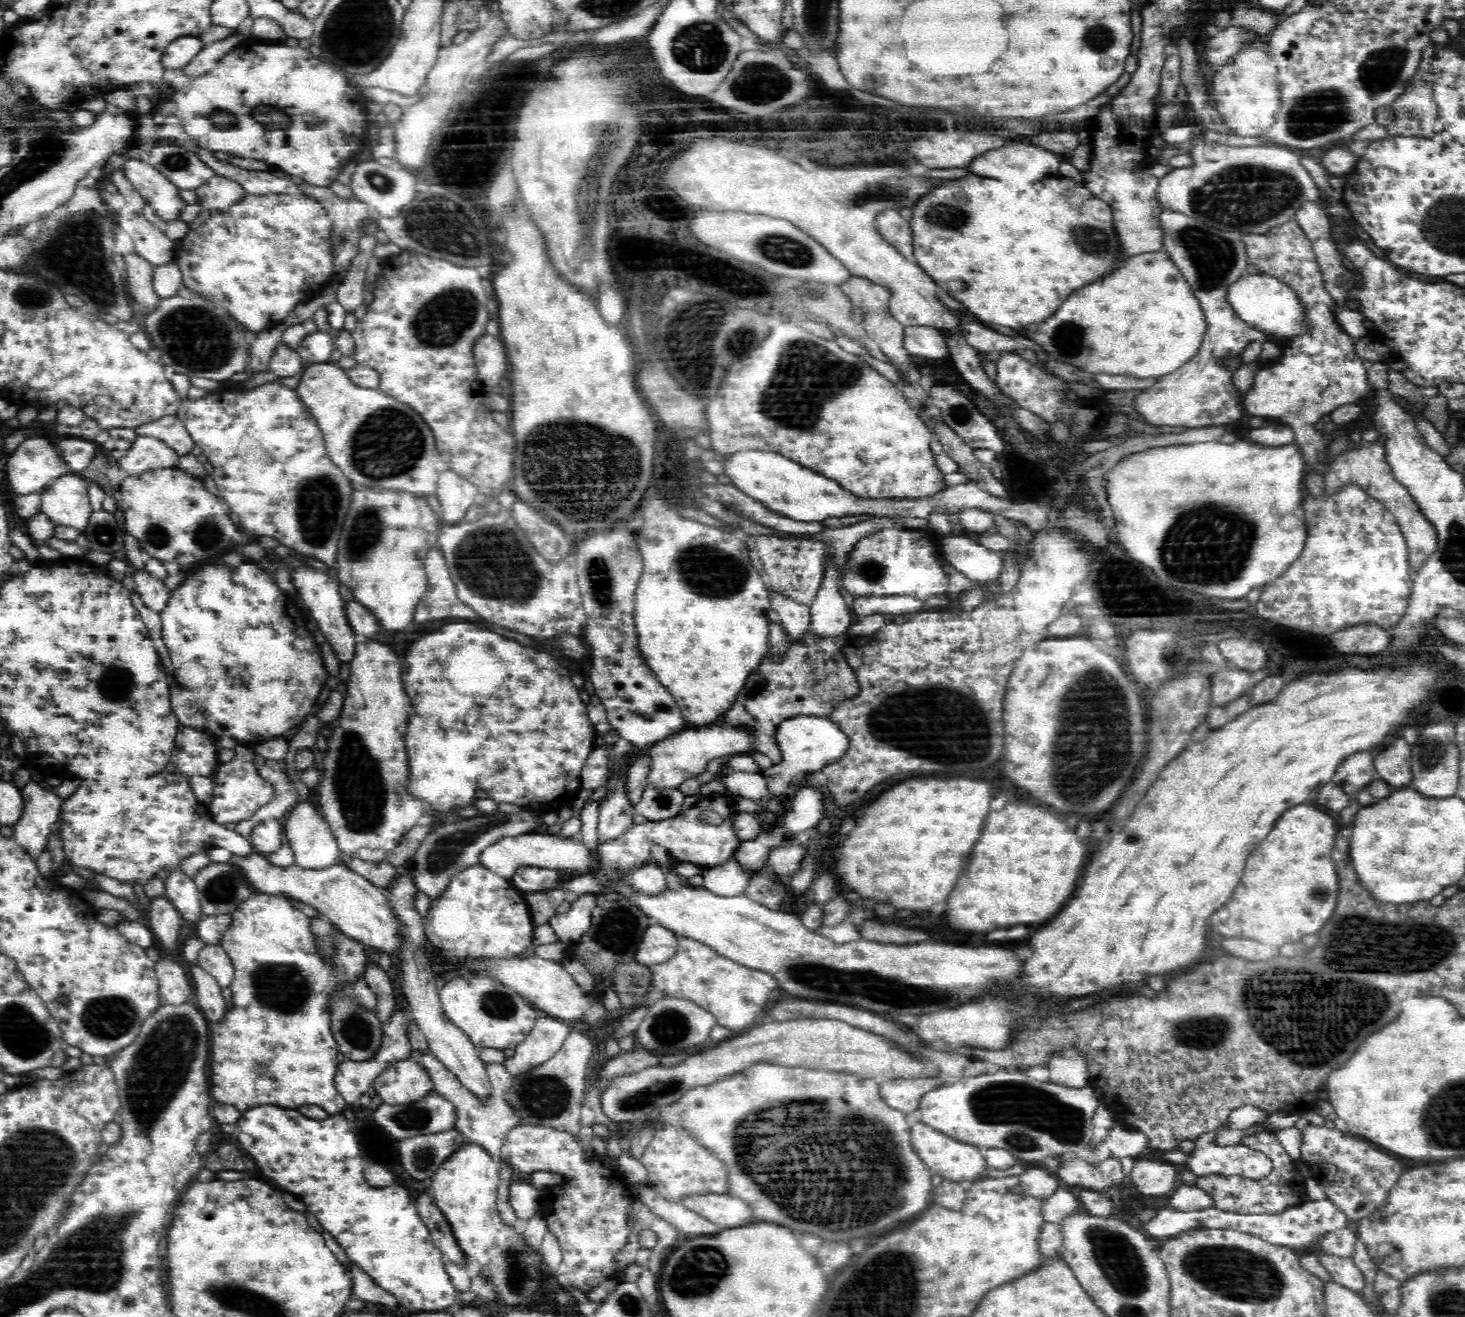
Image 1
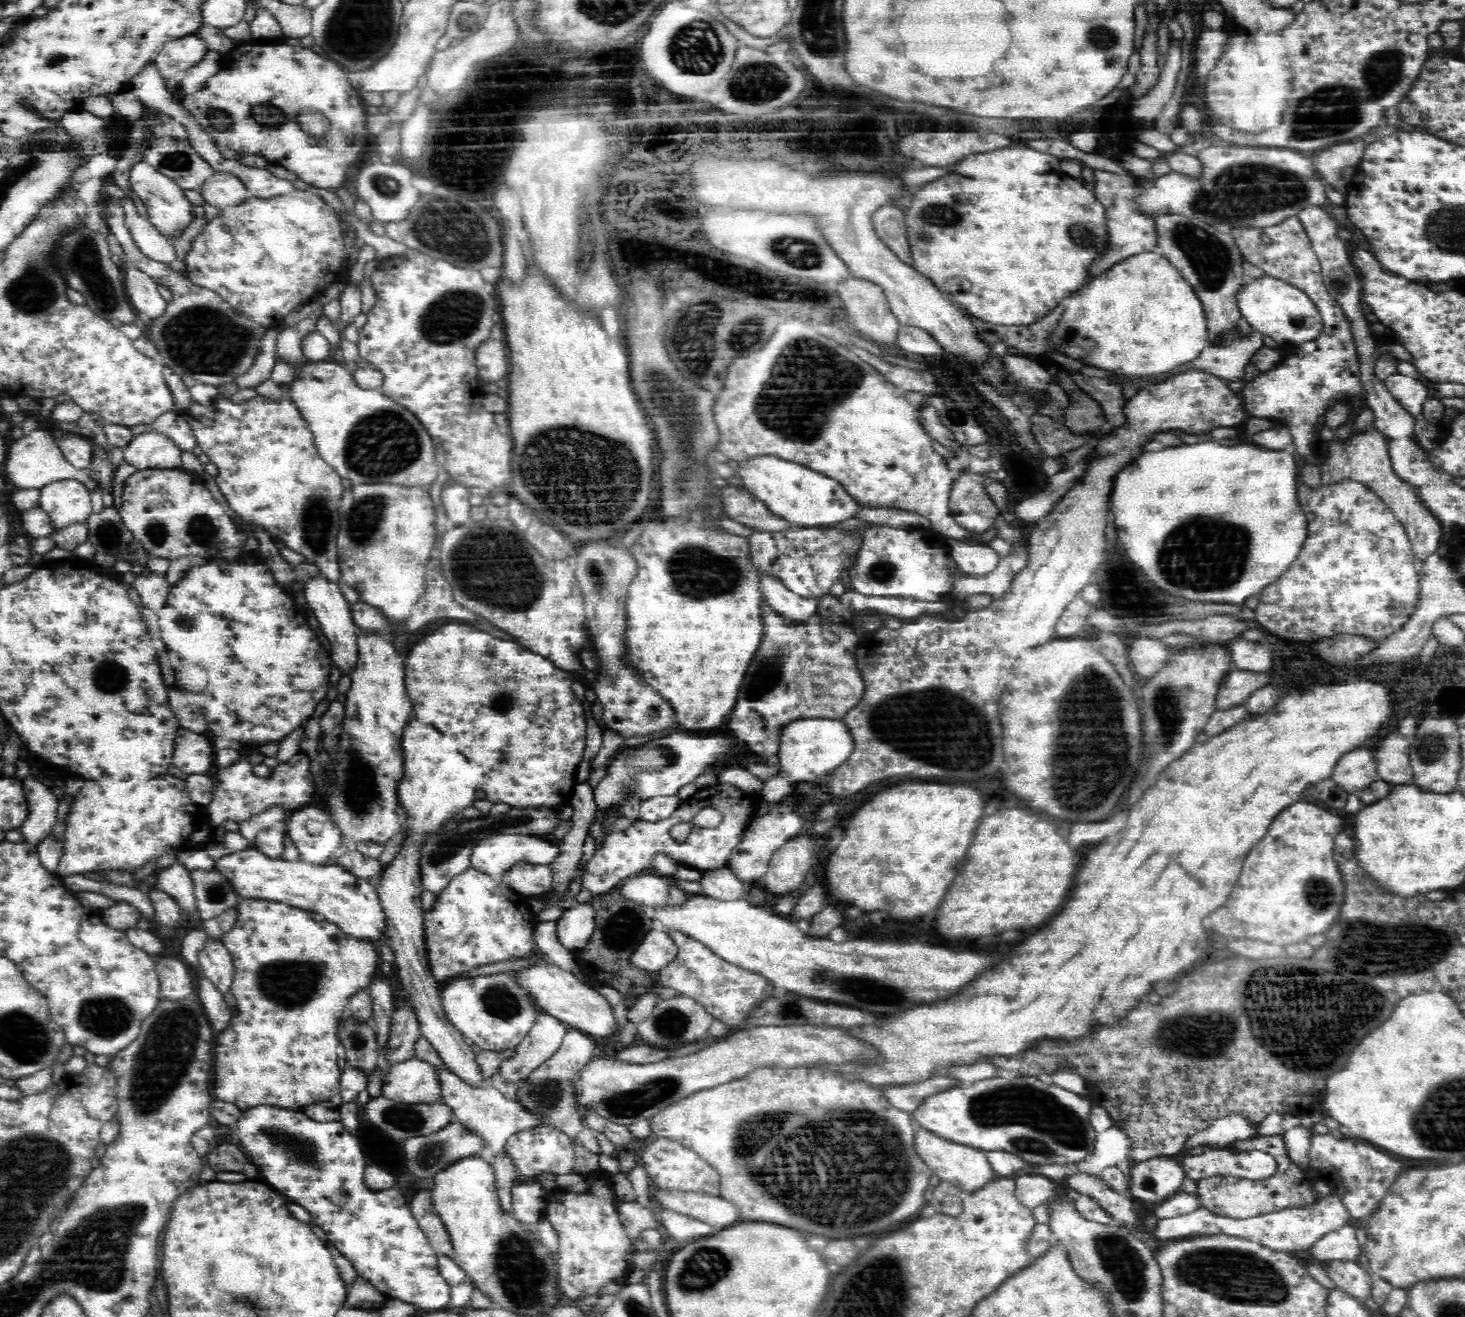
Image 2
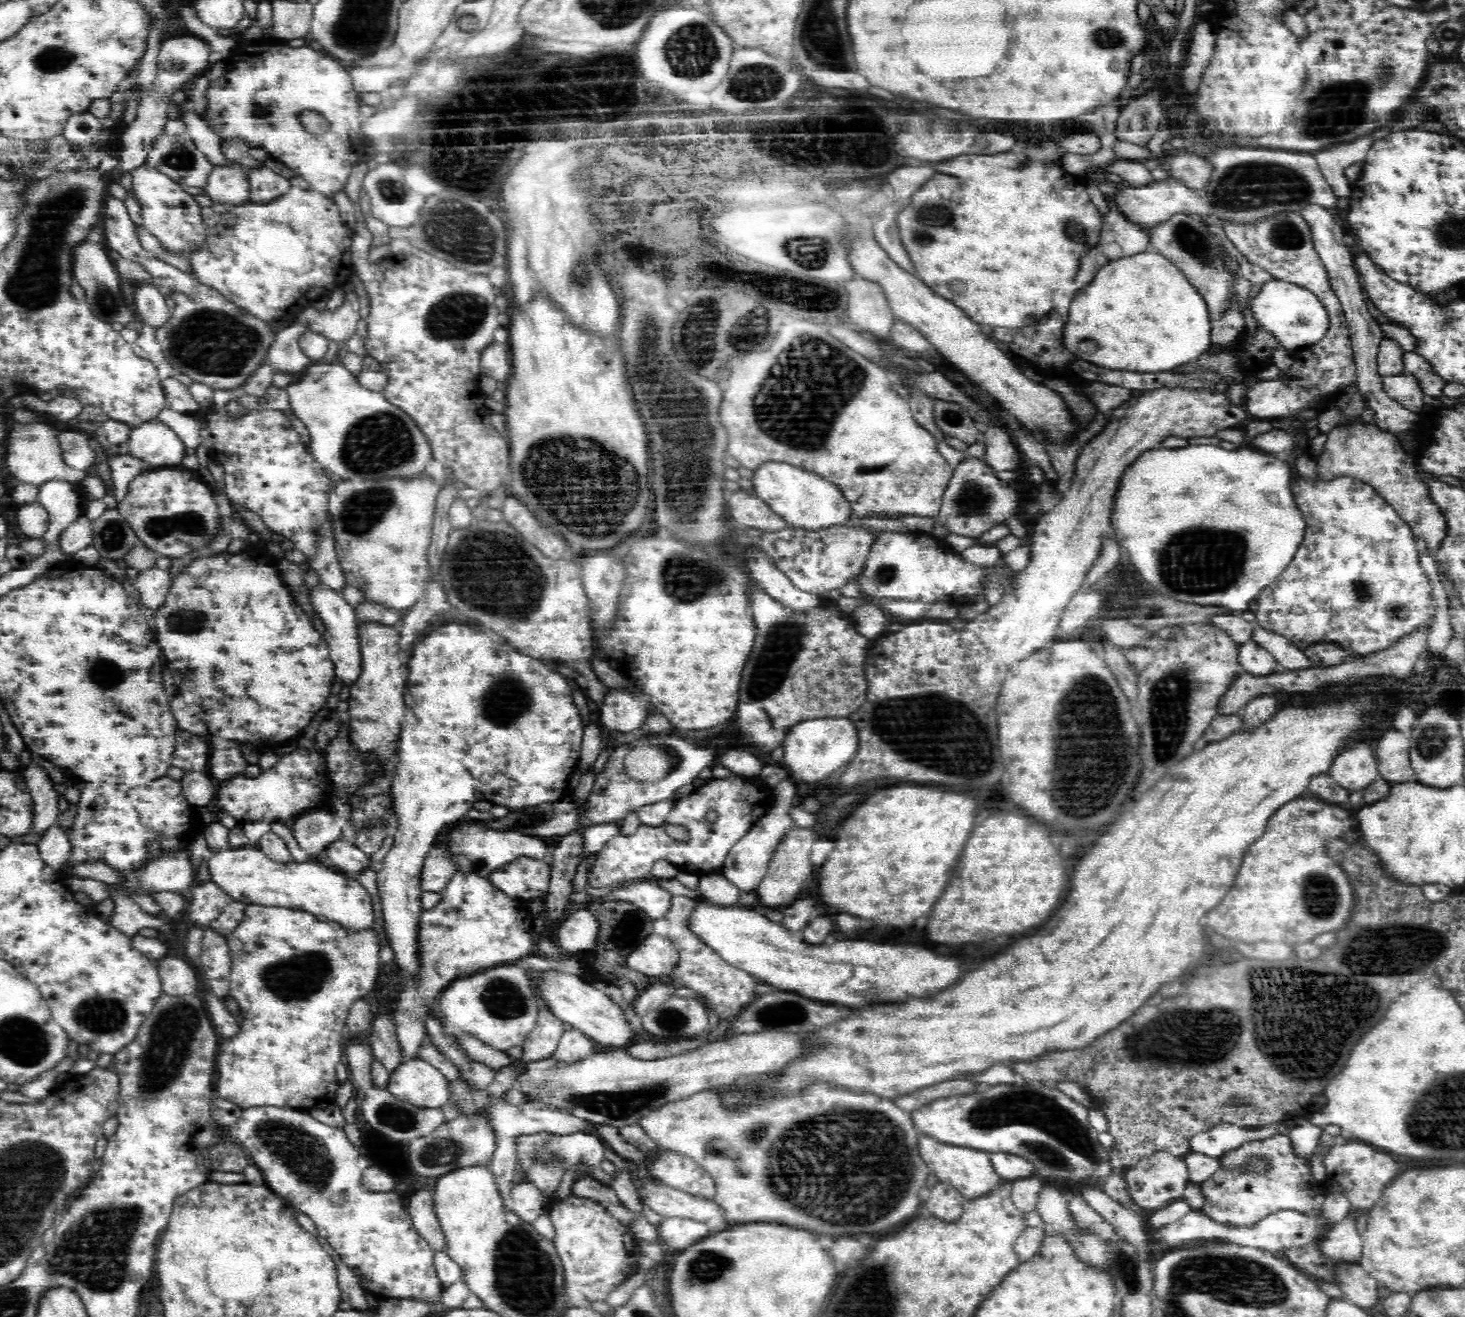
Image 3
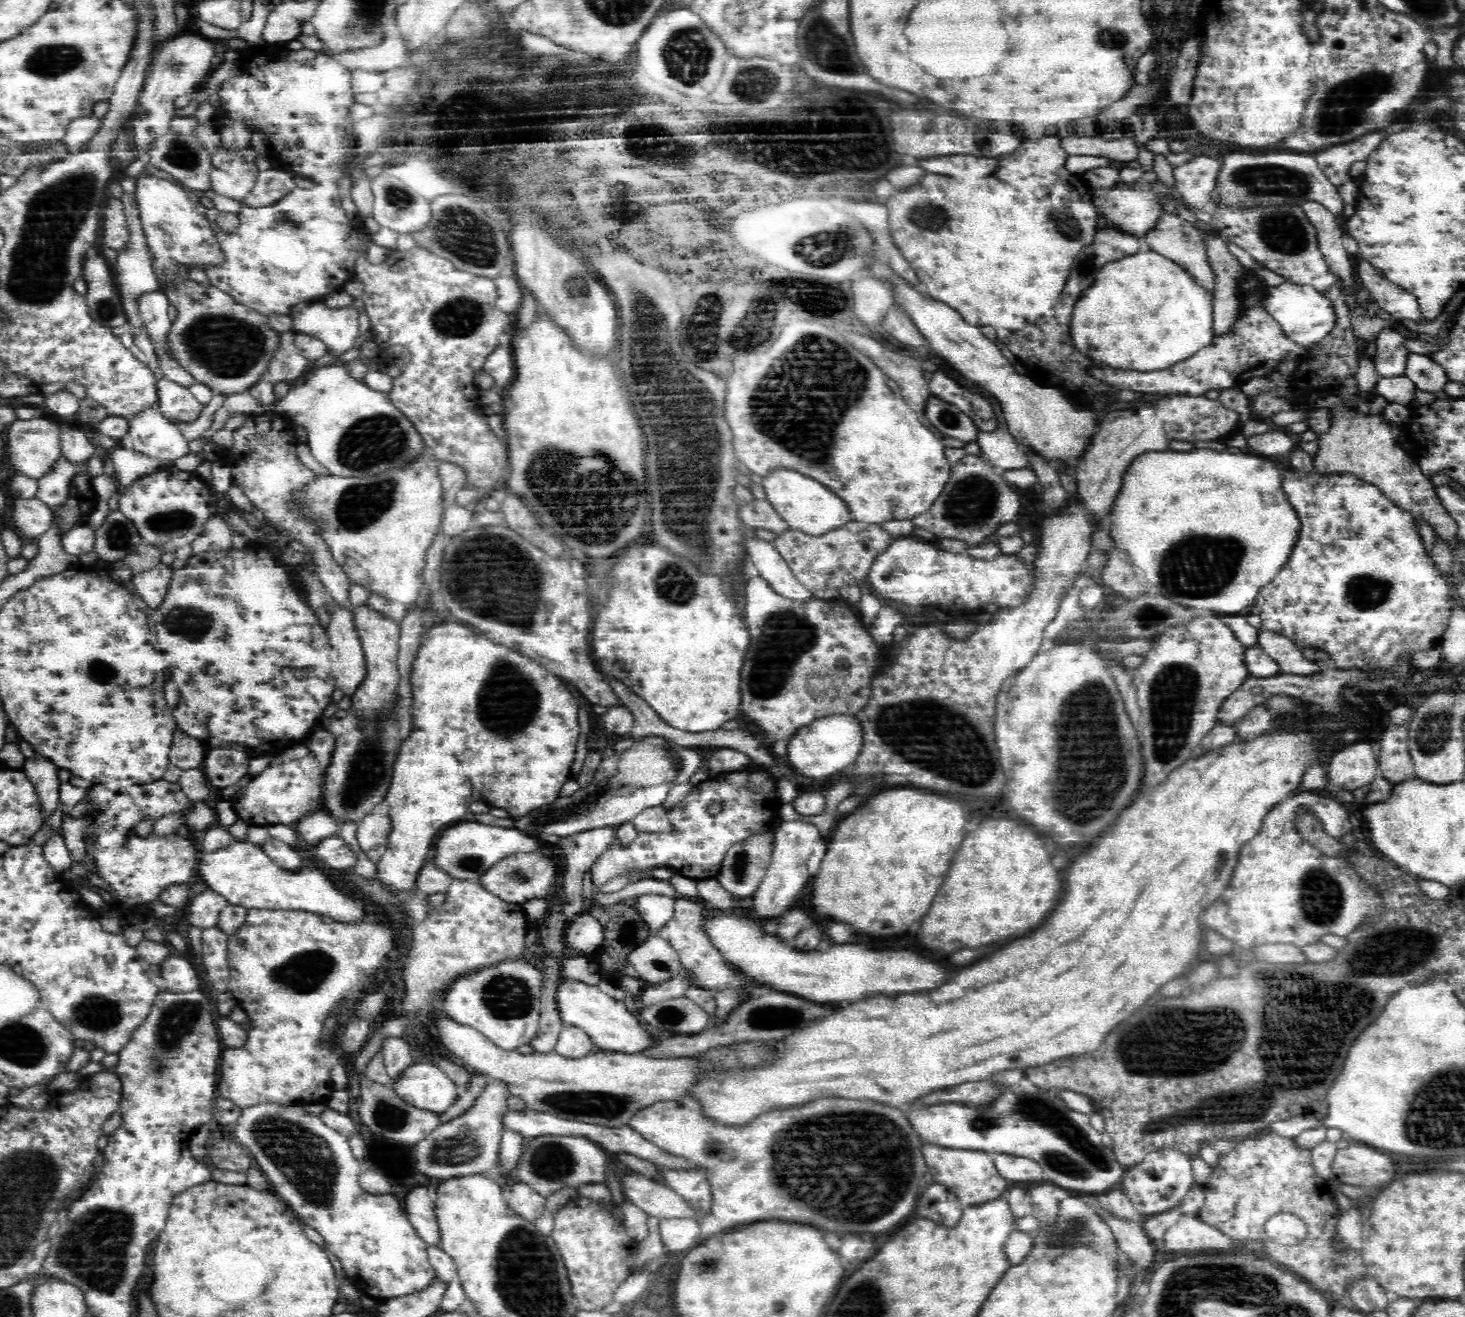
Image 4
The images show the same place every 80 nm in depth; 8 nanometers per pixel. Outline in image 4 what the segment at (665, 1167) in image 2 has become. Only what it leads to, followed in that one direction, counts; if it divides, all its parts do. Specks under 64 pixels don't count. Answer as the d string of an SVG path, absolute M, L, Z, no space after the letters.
M668 1169L662 1171L668 1186L692 1209L692 1220L700 1227L712 1212L713 1198L709 1180L702 1173Z

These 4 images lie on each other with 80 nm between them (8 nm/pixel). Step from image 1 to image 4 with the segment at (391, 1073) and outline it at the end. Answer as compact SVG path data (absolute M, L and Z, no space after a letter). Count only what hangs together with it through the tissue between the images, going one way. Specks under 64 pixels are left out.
M414 1064L410 1066L404 1076L392 1084L391 1090L397 1092L406 1102L420 1110L427 1110L434 1114L444 1114L456 1100L458 1100L458 1085L450 1079L448 1074L434 1064Z

